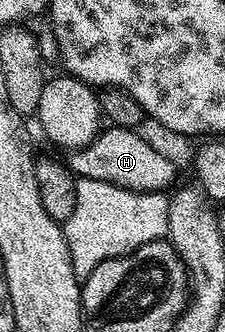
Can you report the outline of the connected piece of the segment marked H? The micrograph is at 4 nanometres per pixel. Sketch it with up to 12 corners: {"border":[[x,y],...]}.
{"border":[[108,126],[71,174],[163,193],[175,167],[138,130]]}

